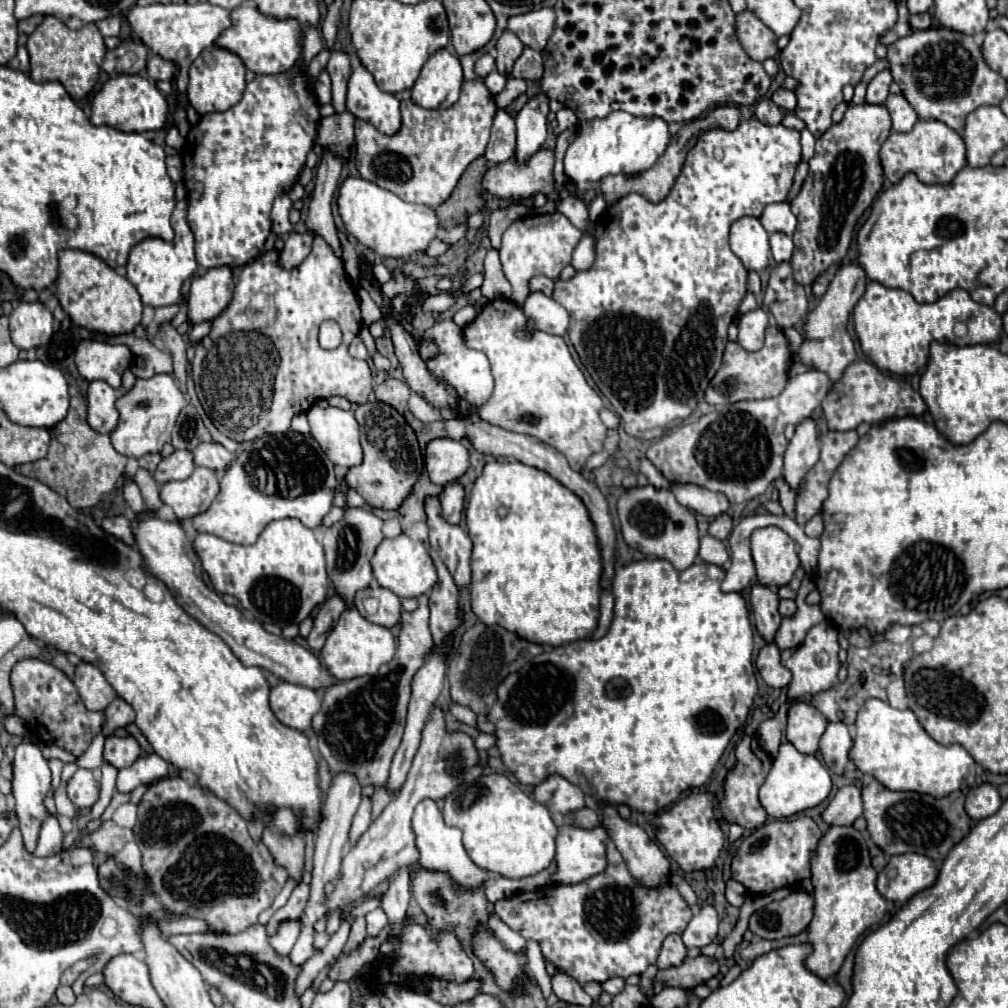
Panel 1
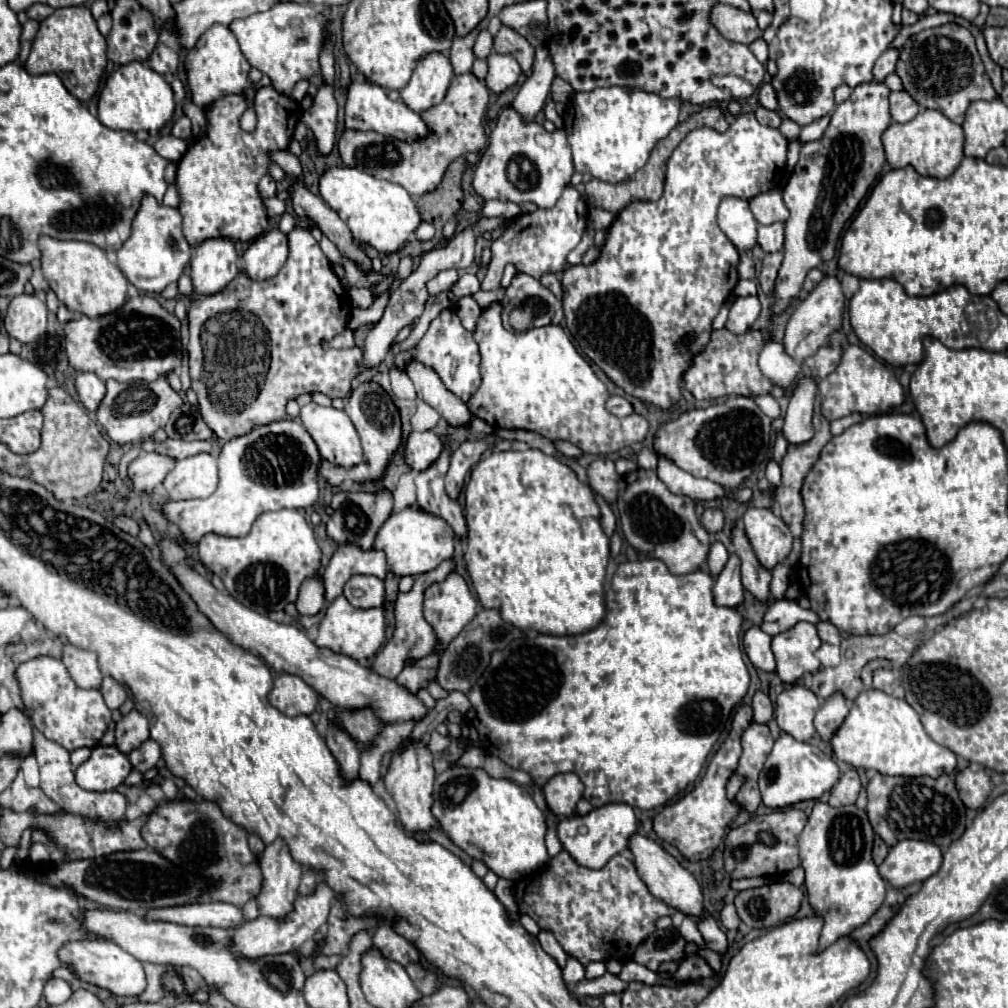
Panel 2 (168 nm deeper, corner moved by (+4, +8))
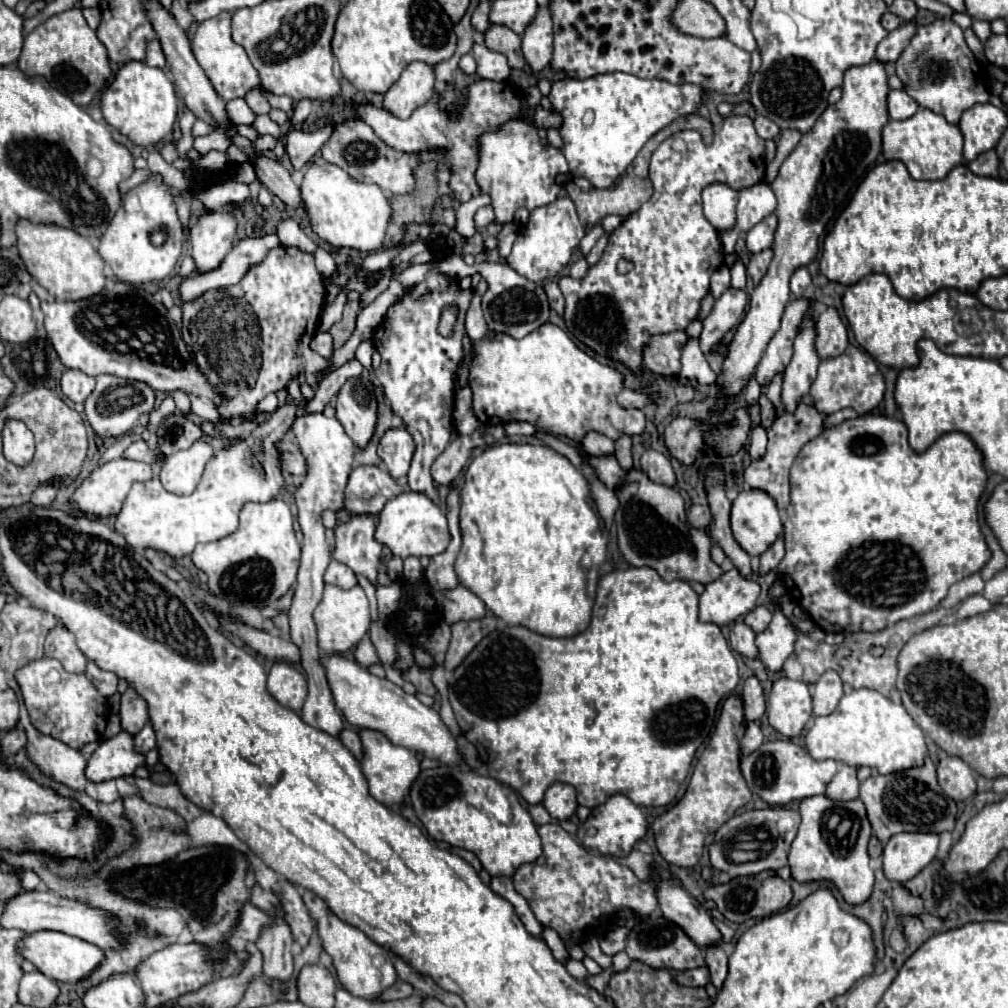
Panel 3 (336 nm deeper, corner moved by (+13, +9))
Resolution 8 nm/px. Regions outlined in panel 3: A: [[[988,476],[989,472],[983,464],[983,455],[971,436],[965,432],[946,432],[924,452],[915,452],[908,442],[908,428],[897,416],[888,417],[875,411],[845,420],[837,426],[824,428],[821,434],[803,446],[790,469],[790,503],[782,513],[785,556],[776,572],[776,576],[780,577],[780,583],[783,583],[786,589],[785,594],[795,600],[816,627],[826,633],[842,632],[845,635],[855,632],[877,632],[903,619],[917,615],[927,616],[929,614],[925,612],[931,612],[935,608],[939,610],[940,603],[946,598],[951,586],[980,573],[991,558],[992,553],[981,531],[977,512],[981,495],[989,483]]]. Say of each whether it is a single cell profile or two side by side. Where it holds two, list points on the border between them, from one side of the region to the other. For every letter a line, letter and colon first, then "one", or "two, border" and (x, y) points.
A: one

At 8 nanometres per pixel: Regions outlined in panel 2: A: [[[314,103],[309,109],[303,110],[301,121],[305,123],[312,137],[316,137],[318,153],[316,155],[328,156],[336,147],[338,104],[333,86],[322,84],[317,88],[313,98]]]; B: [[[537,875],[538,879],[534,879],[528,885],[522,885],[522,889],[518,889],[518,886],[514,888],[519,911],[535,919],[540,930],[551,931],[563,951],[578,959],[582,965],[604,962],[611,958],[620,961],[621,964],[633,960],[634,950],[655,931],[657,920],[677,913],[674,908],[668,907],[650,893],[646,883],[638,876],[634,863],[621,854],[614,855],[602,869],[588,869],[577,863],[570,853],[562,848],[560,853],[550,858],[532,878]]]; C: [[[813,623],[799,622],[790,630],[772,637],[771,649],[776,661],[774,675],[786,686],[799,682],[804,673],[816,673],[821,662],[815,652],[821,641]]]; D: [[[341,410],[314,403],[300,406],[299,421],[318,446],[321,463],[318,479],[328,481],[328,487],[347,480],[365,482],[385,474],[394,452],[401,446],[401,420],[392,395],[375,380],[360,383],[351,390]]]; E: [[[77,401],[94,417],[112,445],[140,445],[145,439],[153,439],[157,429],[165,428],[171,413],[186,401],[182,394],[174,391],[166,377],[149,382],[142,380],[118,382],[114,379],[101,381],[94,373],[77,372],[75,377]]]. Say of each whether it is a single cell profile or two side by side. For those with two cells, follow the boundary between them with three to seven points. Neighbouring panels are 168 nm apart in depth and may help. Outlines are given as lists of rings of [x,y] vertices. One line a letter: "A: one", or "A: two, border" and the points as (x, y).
A: one
B: one
C: one
D: two, border (341, 409), (347, 414), (357, 433), (363, 458), (349, 468), (321, 459)
E: two, border (105, 382), (105, 392), (93, 415)

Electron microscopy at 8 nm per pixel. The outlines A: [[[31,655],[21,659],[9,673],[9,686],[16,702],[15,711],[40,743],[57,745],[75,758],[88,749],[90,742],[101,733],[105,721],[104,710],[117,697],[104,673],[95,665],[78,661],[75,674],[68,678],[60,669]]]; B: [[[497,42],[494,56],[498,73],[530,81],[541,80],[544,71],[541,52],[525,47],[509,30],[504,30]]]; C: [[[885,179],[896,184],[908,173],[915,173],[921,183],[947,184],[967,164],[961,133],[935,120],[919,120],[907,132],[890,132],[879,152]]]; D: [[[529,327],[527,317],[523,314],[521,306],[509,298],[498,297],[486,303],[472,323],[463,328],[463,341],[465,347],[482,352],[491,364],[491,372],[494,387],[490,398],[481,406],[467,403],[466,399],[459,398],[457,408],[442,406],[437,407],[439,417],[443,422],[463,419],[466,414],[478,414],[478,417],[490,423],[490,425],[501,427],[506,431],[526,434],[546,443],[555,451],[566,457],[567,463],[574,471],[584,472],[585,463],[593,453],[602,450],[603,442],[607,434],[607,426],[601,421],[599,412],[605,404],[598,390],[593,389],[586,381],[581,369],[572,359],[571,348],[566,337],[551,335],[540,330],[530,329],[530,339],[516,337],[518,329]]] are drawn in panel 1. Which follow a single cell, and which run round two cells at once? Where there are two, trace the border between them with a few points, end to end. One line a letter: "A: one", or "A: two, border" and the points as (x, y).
A: two, border (71, 678), (71, 682), (77, 690), (81, 702), (89, 710), (103, 712)
B: two, border (525, 47), (515, 59), (509, 76)
C: one
D: one

